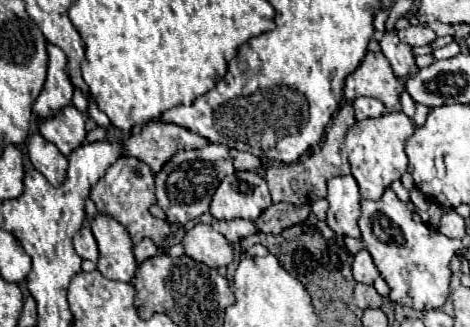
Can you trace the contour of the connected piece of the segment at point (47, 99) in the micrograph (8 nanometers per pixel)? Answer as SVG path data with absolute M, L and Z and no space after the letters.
M48 45L48 55L50 55L48 77L42 93L34 103L34 113L38 115L38 119L50 119L58 115L62 107L72 103L72 93L74 93L70 79L64 75L66 55L62 53L62 49Z

